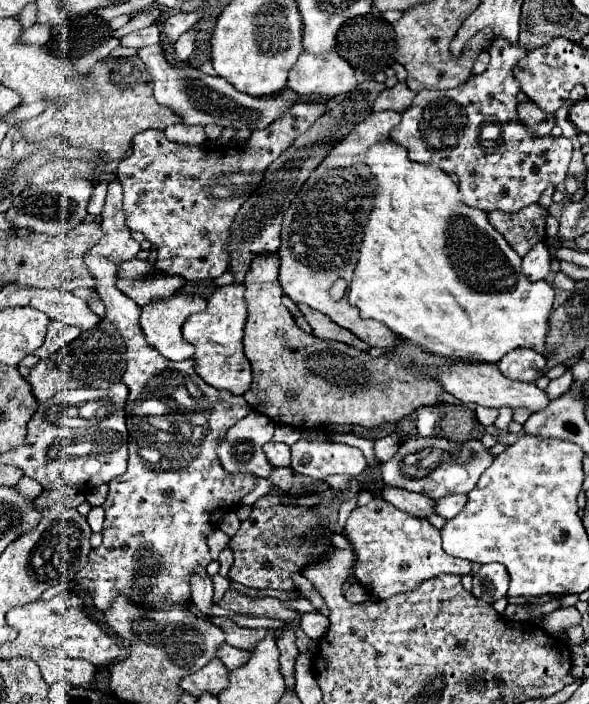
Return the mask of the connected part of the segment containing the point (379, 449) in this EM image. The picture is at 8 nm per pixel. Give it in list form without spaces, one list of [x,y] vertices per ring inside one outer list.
[[[390,434],[386,438],[380,438],[374,442],[374,452],[376,452],[376,458],[380,462],[386,462],[392,454],[396,454],[398,446],[402,444],[402,436],[396,436],[396,434]]]

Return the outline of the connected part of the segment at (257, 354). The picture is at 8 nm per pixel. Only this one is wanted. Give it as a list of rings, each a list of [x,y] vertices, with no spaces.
[[[278,254],[256,256],[246,274],[244,286],[244,300],[248,306],[248,318],[244,326],[244,352],[252,364],[252,386],[244,394],[244,400],[254,410],[272,418],[276,424],[286,424],[296,430],[316,430],[332,424],[360,424],[364,428],[374,428],[384,422],[400,422],[422,406],[434,406],[440,402],[440,394],[446,392],[438,380],[426,374],[426,370],[452,366],[456,364],[456,360],[424,352],[420,346],[414,346],[408,340],[396,346],[392,354],[372,358],[366,352],[360,352],[344,342],[322,340],[302,332],[282,304],[284,292],[278,282]]]

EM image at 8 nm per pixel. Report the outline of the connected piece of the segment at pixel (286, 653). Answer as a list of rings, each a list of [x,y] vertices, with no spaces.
[[[292,628],[282,630],[282,636],[278,638],[278,650],[280,650],[280,666],[282,666],[282,676],[286,678],[286,686],[294,688],[294,662],[298,658],[298,648],[296,648],[296,632]]]

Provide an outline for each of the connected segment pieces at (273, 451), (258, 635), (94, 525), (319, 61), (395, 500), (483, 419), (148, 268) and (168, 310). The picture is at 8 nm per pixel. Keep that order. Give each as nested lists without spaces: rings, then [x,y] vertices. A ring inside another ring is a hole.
[[[268,442],[264,444],[264,454],[272,466],[290,466],[290,446]]]
[[[212,618],[212,624],[216,624],[218,628],[224,630],[226,634],[226,644],[234,646],[234,648],[242,648],[248,650],[252,648],[252,644],[256,644],[258,640],[262,640],[266,636],[264,630],[252,630],[252,628],[242,628],[236,622],[232,622],[230,618]]]
[[[92,508],[86,516],[92,532],[100,532],[102,530],[102,520],[104,520],[104,510],[102,508]]]
[[[302,54],[298,58],[298,62],[292,66],[290,74],[288,74],[288,88],[296,90],[304,100],[308,102],[320,102],[326,104],[330,98],[342,94],[342,92],[350,92],[356,88],[356,76],[352,66],[340,58],[338,54],[328,54],[328,56],[310,56],[310,54]]]
[[[384,488],[382,498],[412,516],[428,518],[428,516],[436,514],[434,500],[430,500],[424,494],[416,494],[416,492],[408,492],[408,490],[400,490],[400,488]]]
[[[476,406],[476,418],[478,418],[478,422],[480,422],[480,424],[490,426],[490,424],[494,424],[496,416],[498,416],[498,410],[496,410],[496,408],[488,408],[488,406]]]
[[[138,258],[120,264],[120,276],[122,278],[142,278],[142,276],[148,276],[154,272],[156,272],[156,268],[150,262],[138,260]]]
[[[174,294],[168,300],[160,300],[160,302],[152,302],[148,306],[142,308],[140,314],[140,328],[148,340],[148,344],[152,344],[152,348],[156,348],[164,358],[168,360],[188,360],[194,354],[194,346],[190,346],[184,338],[182,338],[182,324],[190,314],[196,312],[204,312],[206,302],[200,296],[182,296],[182,294]]]

